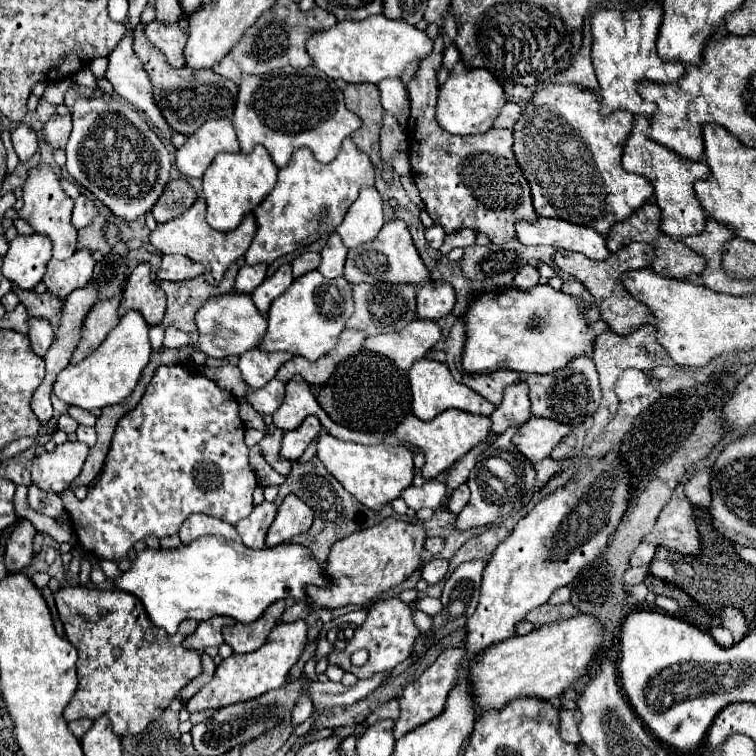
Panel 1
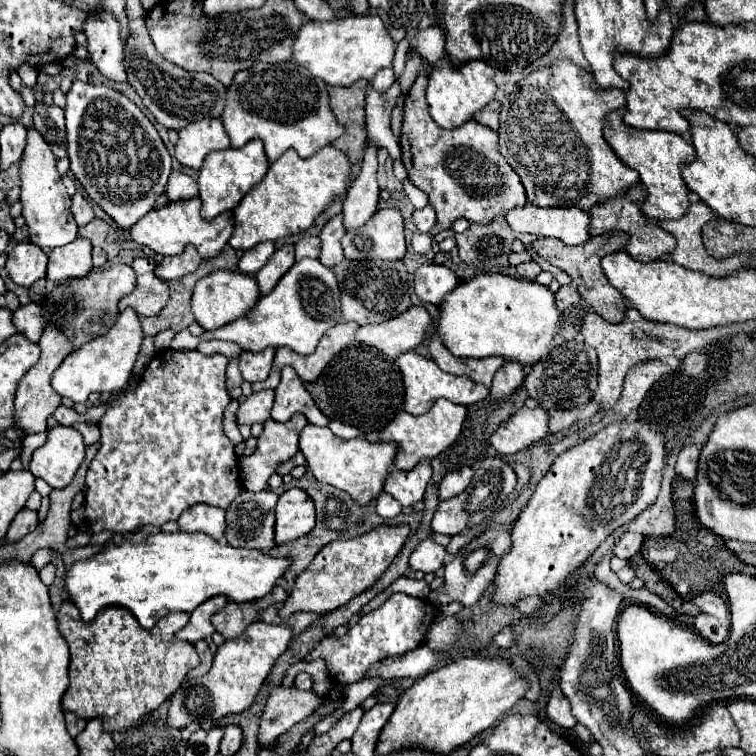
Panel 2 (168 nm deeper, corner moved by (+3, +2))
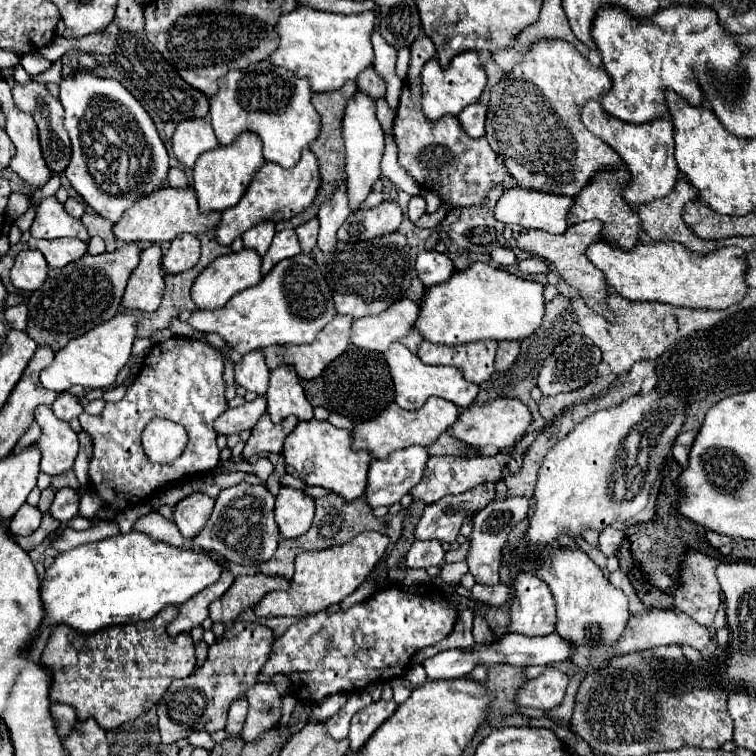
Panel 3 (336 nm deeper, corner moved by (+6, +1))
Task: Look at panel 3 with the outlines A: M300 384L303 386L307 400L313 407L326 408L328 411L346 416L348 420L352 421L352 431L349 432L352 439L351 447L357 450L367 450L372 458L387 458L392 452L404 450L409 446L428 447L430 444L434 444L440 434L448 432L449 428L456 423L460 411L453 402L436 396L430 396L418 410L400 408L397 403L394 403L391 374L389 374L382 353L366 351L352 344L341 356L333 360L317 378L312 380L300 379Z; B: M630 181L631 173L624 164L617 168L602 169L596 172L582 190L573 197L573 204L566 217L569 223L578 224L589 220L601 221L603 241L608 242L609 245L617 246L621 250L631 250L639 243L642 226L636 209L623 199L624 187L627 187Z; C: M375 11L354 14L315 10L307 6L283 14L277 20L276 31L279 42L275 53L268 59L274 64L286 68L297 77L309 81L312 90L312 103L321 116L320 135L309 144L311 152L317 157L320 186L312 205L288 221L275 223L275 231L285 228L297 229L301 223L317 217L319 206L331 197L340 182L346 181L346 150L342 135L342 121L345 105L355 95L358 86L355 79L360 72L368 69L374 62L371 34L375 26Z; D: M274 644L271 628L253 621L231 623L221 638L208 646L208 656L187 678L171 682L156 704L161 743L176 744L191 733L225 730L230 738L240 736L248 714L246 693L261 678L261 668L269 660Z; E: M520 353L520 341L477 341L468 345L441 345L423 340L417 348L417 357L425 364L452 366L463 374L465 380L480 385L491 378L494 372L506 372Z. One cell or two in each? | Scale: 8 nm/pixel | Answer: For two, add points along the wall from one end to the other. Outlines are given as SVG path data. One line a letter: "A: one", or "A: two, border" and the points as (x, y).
A: two, border (393, 403), (389, 403), (372, 417), (352, 421)
B: one
C: two, border (354, 81), (348, 80), (338, 89), (314, 91), (312, 93)
D: two, border (245, 695), (240, 695), (229, 705), (224, 729)
E: two, border (497, 341), (493, 358), (493, 367), (496, 370)

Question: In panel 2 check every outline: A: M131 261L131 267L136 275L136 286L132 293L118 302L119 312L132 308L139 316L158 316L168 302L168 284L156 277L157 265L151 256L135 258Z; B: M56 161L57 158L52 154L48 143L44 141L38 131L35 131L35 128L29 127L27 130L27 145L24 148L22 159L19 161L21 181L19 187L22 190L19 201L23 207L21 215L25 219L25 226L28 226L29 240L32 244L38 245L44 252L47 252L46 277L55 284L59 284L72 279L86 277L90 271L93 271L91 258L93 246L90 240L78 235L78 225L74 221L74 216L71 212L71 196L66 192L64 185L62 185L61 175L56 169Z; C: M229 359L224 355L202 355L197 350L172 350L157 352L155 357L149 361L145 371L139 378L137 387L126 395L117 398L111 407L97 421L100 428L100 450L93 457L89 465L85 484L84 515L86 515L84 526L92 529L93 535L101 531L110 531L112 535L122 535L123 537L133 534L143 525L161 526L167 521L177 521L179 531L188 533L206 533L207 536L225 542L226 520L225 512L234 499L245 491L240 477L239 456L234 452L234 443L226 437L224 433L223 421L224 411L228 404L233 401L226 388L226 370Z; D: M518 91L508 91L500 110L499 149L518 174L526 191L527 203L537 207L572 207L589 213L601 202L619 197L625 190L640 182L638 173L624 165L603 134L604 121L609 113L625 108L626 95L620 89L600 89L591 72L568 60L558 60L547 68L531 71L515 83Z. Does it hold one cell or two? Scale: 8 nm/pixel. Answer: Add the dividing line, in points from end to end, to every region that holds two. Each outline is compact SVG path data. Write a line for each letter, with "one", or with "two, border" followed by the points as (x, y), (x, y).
A: one
B: two, border (78, 236), (66, 244), (56, 246), (47, 252)
C: two, border (225, 511), (212, 504), (201, 502), (192, 504), (177, 518), (177, 521)
D: one

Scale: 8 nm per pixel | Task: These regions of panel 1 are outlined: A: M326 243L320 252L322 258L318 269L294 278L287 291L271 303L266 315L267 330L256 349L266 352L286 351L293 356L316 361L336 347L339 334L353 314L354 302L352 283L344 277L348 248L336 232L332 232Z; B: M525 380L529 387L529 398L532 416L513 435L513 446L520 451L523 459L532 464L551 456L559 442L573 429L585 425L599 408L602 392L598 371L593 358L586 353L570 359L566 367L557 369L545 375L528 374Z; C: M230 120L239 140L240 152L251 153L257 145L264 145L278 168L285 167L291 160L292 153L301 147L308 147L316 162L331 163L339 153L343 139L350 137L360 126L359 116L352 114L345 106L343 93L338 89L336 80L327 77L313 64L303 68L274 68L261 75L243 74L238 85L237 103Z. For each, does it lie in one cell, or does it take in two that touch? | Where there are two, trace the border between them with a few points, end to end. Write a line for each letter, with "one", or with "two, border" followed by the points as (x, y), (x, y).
A: two, border (318, 269), (327, 278), (343, 276)
B: two, border (532, 416), (538, 415), (553, 418), (559, 422), (565, 422), (573, 428)
C: one

